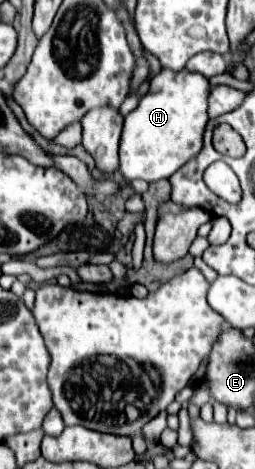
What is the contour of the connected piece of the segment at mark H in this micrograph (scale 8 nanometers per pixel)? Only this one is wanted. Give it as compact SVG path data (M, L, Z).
M162 69L152 81L140 105L126 115L120 139L120 175L126 181L144 179L148 183L172 177L202 147L202 133L208 123L206 97L210 83L186 69Z

